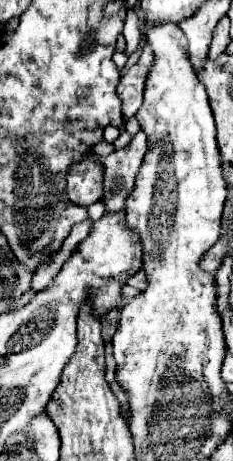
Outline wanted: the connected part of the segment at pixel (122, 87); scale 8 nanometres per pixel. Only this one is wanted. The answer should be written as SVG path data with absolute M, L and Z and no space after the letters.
M145 45L139 61L133 67L129 67L129 71L121 77L121 81L117 85L117 95L123 103L123 117L125 119L133 117L141 107L149 65L153 65L153 53L151 53L149 45Z

